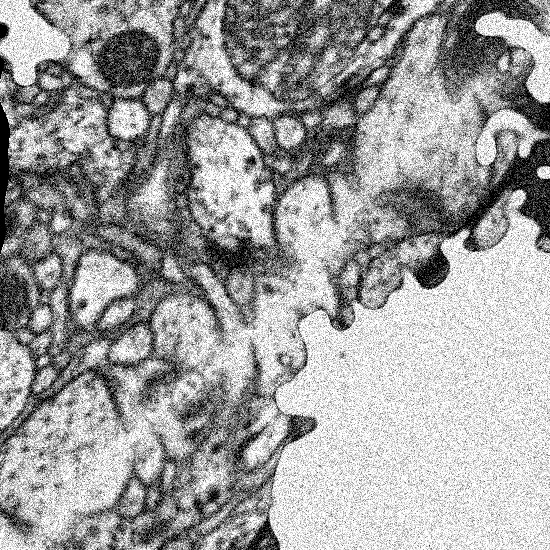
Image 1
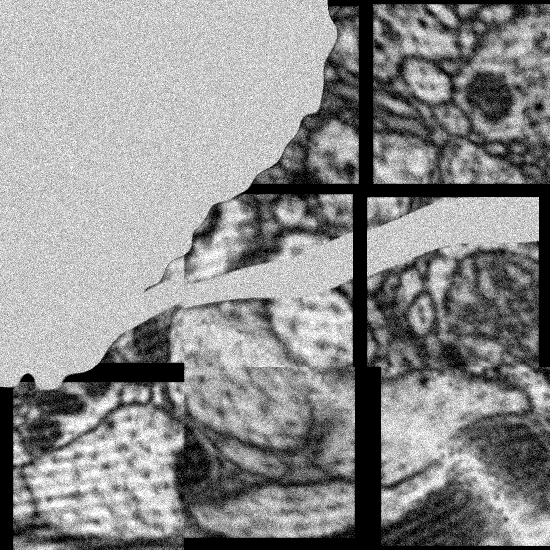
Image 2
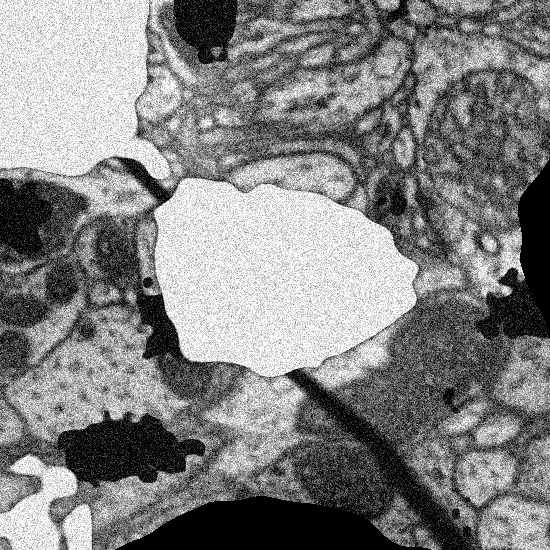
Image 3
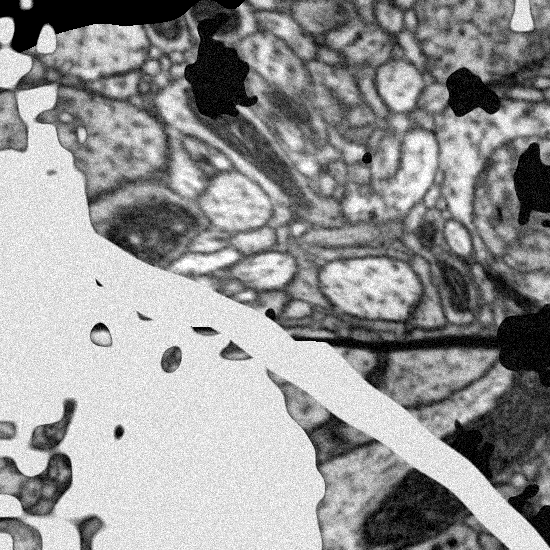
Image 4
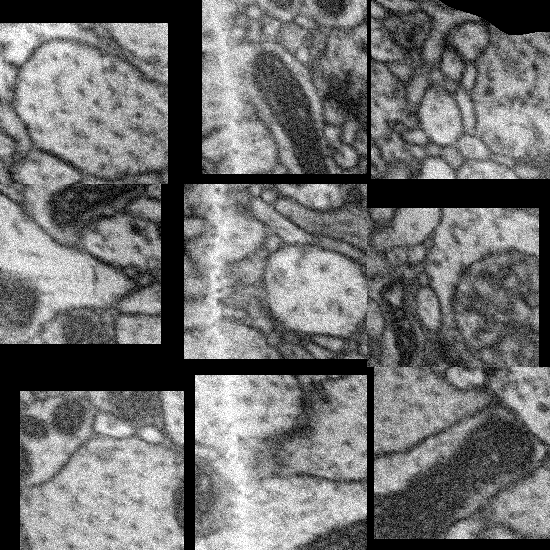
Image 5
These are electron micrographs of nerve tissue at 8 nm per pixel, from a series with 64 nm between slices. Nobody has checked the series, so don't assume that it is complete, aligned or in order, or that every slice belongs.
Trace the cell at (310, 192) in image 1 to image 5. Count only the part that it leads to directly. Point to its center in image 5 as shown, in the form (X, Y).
(310, 290)

